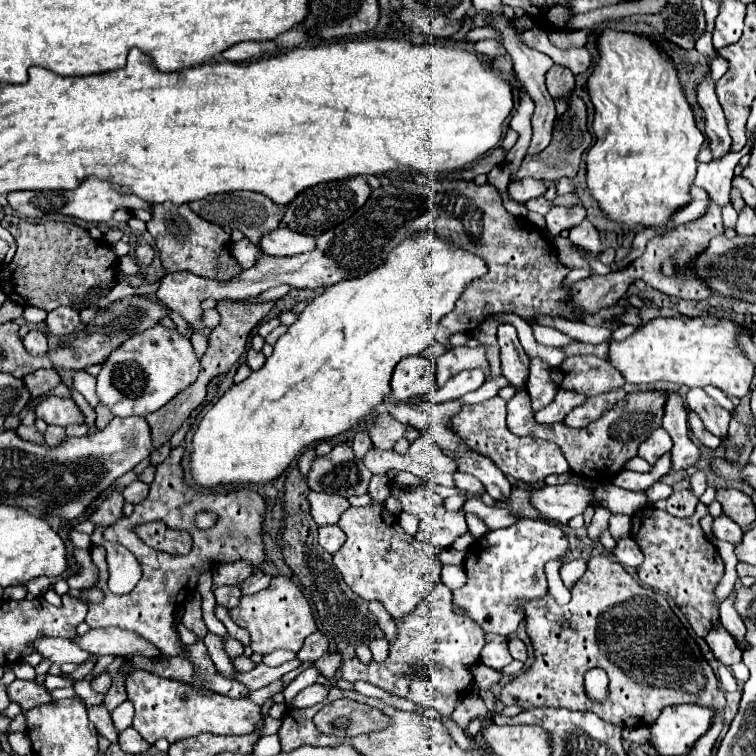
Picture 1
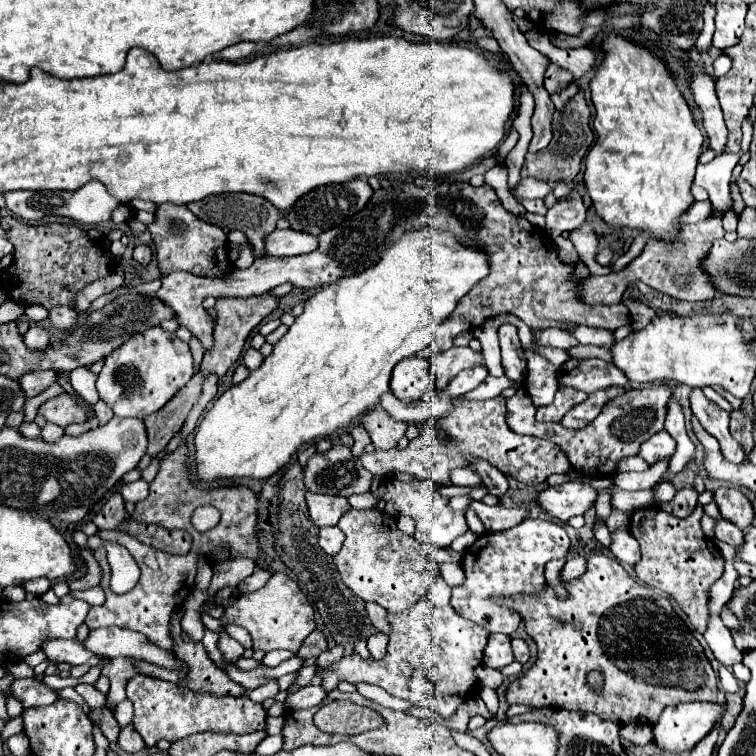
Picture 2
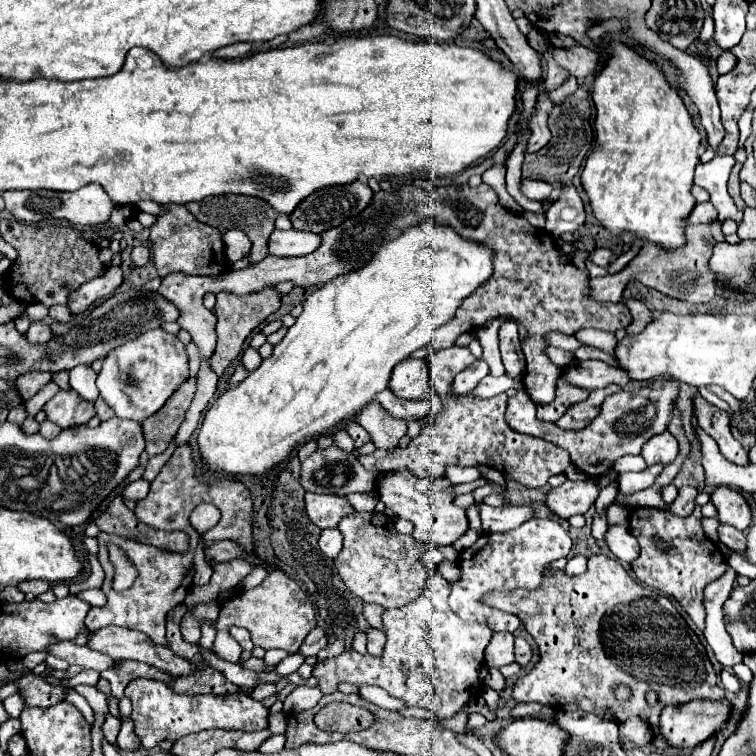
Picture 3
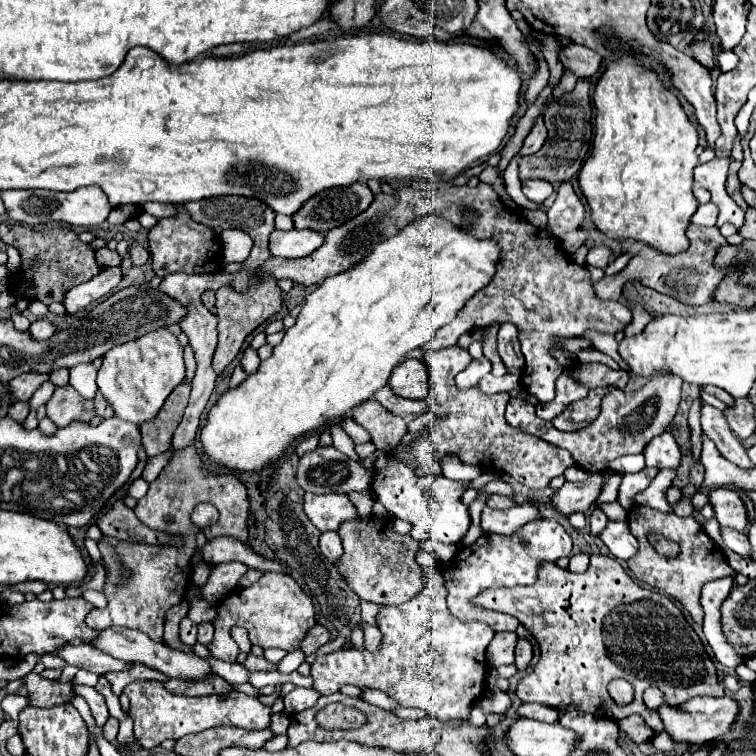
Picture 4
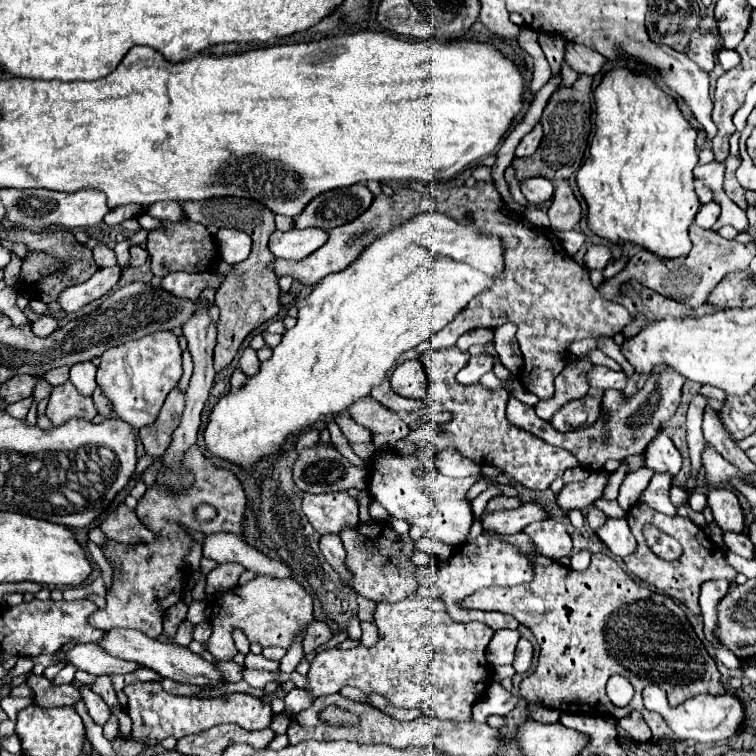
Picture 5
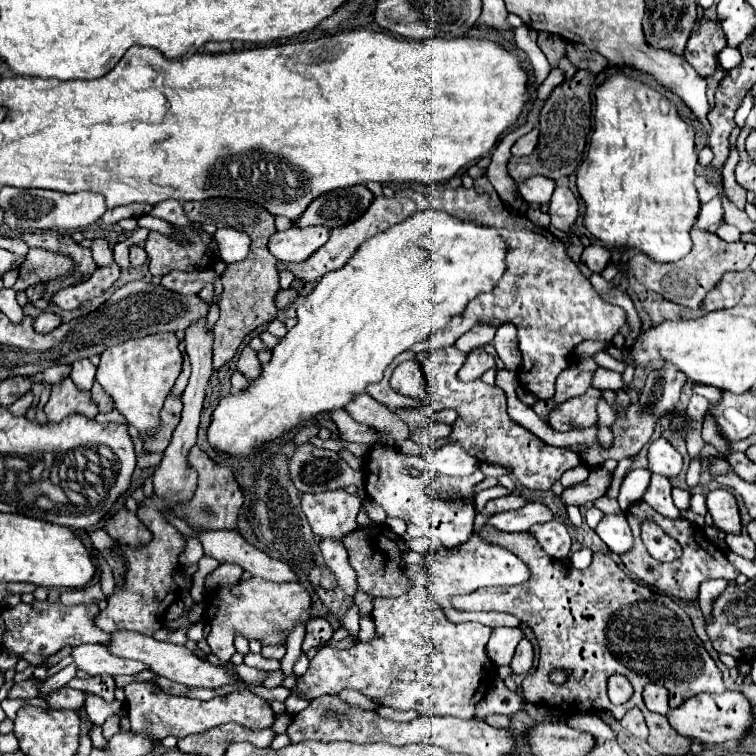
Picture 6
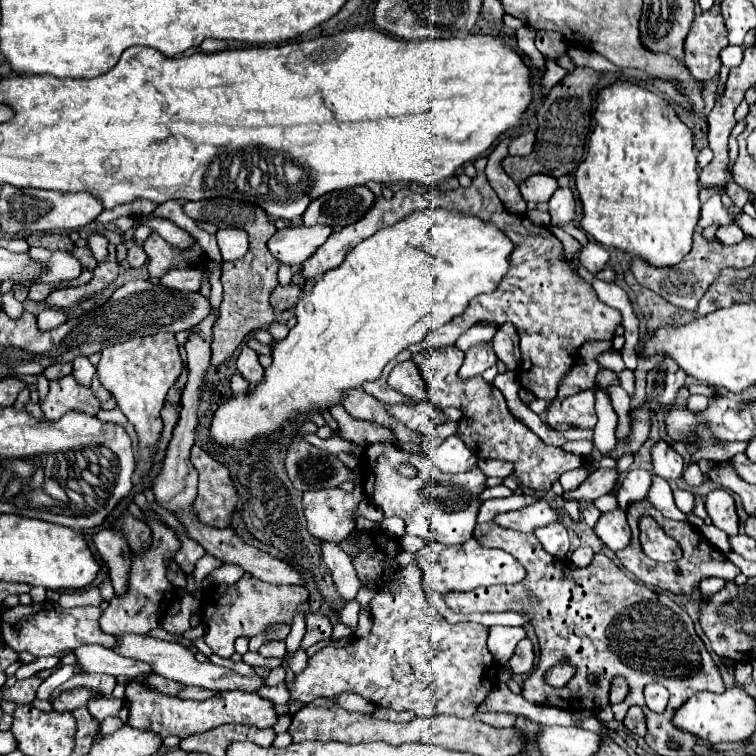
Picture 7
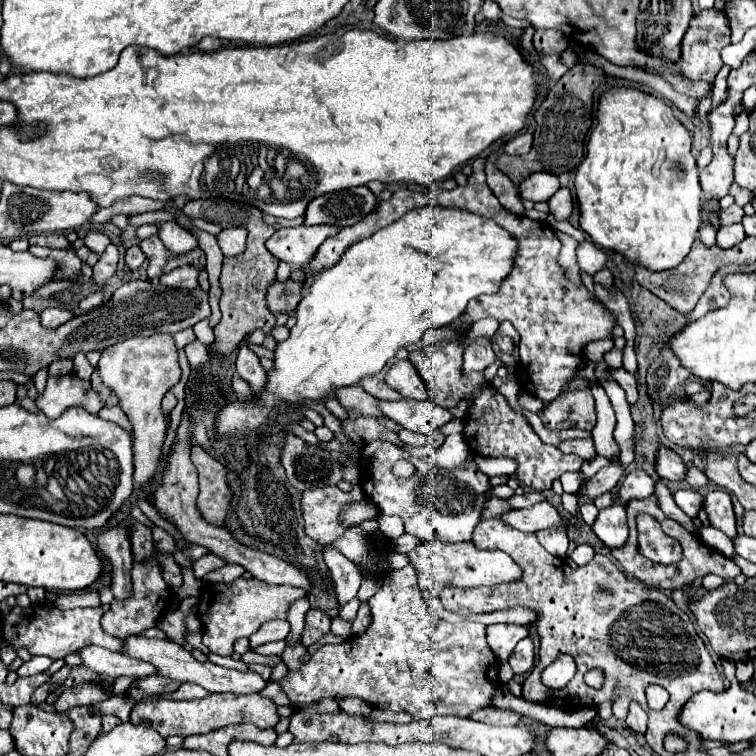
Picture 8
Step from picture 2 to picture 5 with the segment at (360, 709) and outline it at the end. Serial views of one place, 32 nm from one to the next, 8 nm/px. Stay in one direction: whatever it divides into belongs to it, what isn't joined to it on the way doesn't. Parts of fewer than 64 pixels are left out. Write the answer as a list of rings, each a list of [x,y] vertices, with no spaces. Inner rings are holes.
[[[326,706],[320,716],[318,716],[324,724],[332,724],[332,726],[356,726],[360,722],[360,716],[344,710],[340,706]]]

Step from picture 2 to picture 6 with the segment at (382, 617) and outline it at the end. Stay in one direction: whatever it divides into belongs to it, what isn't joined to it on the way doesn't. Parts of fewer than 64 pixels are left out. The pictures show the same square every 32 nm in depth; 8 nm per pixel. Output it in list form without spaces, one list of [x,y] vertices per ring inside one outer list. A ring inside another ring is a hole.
[[[356,592],[356,606],[360,610],[360,618],[370,618],[372,614],[372,598],[366,596],[364,592]]]

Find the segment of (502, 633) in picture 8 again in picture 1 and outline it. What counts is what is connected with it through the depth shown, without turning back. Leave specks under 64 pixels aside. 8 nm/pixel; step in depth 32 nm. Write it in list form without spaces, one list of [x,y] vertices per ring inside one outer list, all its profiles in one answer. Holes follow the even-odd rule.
[[[486,633],[486,644],[482,654],[480,654],[480,662],[494,668],[494,670],[502,670],[506,664],[512,662],[512,656],[508,652],[508,644],[502,636],[492,636],[492,633]]]

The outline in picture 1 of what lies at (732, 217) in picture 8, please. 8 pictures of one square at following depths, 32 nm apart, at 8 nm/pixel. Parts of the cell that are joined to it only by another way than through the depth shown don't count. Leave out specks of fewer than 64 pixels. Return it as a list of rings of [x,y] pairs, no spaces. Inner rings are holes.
[[[693,200],[687,206],[674,212],[674,216],[670,218],[670,224],[685,224],[697,220],[705,214],[708,207],[706,200]]]

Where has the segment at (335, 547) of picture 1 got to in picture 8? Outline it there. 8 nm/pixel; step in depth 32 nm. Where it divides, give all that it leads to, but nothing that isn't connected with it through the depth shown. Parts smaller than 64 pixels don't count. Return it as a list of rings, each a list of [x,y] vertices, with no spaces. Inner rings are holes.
[[[324,546],[324,562],[330,570],[334,588],[336,588],[336,600],[340,606],[344,606],[346,602],[350,602],[360,584],[362,584],[362,576],[356,568],[356,564],[352,560],[348,560],[342,552],[338,552],[338,548],[334,546]]]

